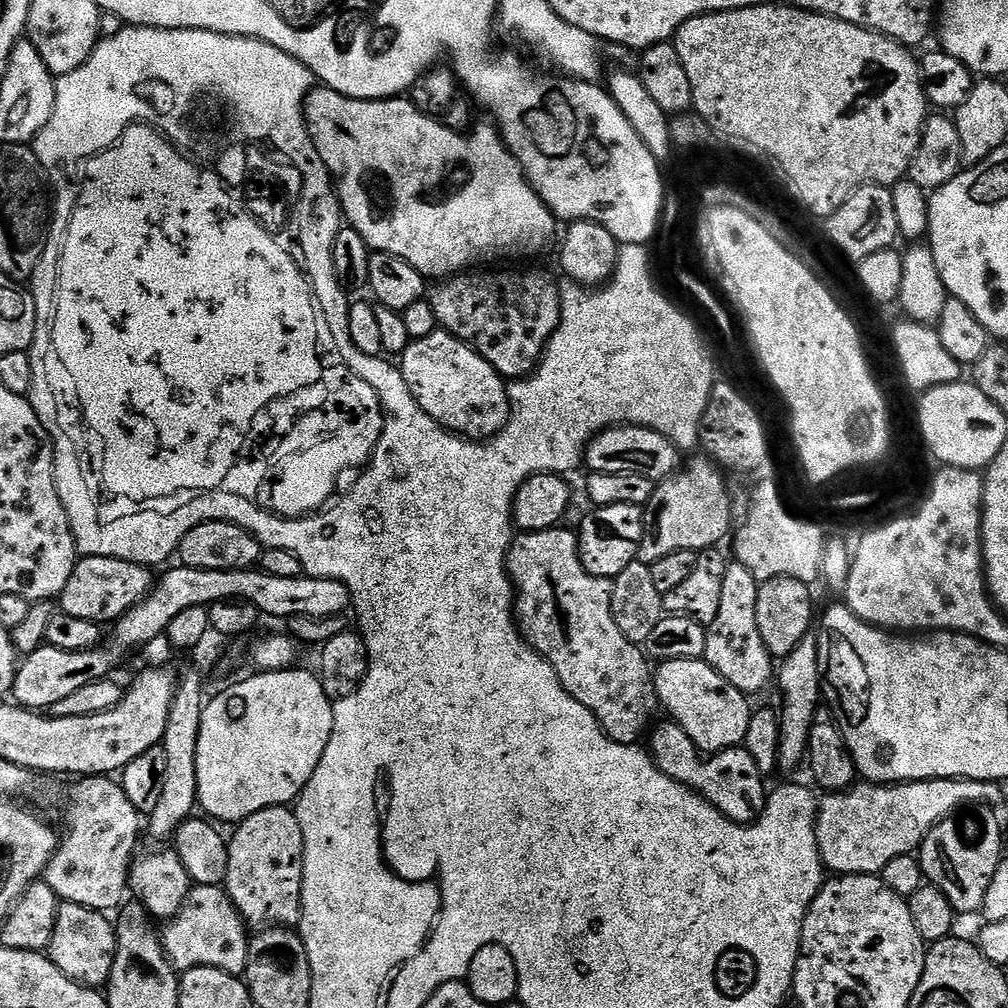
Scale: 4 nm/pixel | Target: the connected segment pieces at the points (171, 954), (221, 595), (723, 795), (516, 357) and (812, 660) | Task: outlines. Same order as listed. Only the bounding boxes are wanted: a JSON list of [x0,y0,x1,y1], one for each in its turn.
[[163,884,250,977],[111,566,350,648],[646,723,769,826],[426,268,560,381],[778,634,822,772]]

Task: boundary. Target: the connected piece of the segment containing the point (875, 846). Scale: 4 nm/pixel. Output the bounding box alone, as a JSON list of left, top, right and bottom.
[816,780,1004,876]

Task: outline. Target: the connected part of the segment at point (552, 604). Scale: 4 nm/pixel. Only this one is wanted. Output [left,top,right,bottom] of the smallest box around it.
[506,526,658,744]

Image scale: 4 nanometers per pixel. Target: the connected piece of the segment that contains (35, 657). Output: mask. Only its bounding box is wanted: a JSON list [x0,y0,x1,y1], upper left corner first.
[11,646,116,710]

